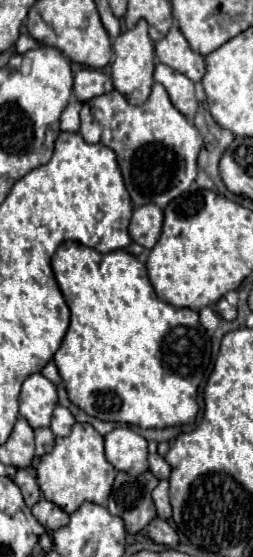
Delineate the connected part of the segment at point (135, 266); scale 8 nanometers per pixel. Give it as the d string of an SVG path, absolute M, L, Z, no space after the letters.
M68 240L58 246L52 270L70 308L68 332L54 354L54 364L66 384L70 402L104 422L140 428L192 424L198 414L198 386L210 364L210 338L198 320L198 312L162 302L148 280L146 266L124 250L102 254Z

